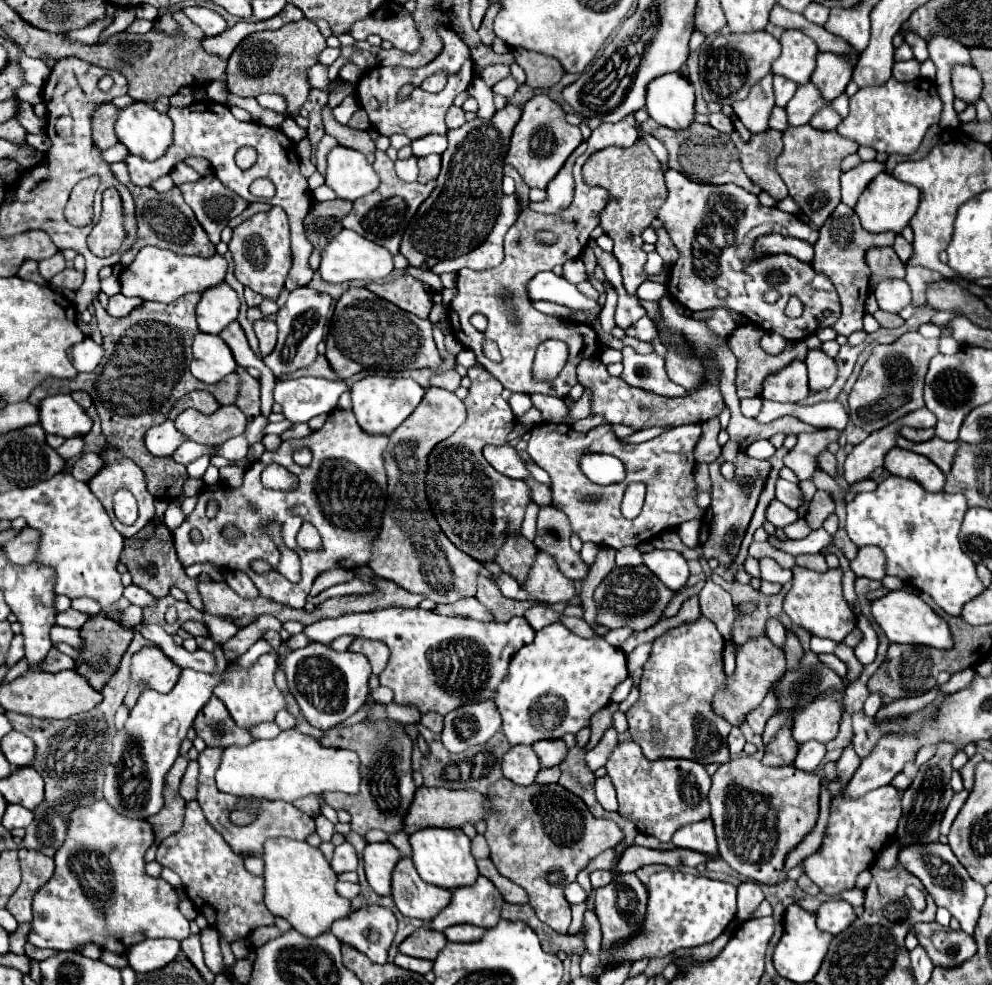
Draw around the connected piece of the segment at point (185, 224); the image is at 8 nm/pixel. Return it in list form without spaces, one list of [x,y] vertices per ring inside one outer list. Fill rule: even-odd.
[[[123,162],[117,164],[109,164],[113,176],[129,188],[133,200],[135,200],[135,218],[137,218],[137,242],[133,244],[133,248],[129,248],[127,252],[121,254],[121,264],[129,266],[131,260],[135,258],[135,254],[143,248],[143,246],[157,246],[157,248],[165,248],[171,250],[175,254],[185,254],[185,256],[201,256],[201,258],[209,258],[215,254],[215,244],[207,238],[205,230],[201,228],[201,224],[197,222],[193,210],[185,204],[181,192],[177,186],[173,186],[169,192],[155,192],[153,188],[137,188],[127,174],[127,168]]]

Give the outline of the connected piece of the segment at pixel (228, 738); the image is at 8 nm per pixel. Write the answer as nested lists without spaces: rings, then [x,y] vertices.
[[[213,696],[209,704],[197,714],[197,720],[193,722],[193,728],[197,736],[205,740],[211,748],[227,748],[227,746],[247,746],[255,738],[249,734],[249,730],[241,730],[233,718],[229,716],[225,704]]]

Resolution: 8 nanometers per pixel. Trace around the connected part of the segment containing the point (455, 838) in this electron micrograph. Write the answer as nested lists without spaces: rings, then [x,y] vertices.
[[[425,828],[417,830],[409,836],[411,844],[411,860],[419,872],[419,876],[441,888],[457,888],[469,886],[477,880],[479,872],[475,866],[475,858],[471,856],[471,840],[463,834],[461,828]]]

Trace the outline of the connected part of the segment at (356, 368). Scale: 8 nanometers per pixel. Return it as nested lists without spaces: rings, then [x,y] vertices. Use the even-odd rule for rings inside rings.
[[[349,288],[335,304],[335,314],[329,326],[329,342],[325,338],[325,358],[339,378],[349,378],[361,370],[409,370],[431,368],[437,370],[441,356],[433,340],[429,320],[421,320],[395,304],[375,296],[367,288]]]

